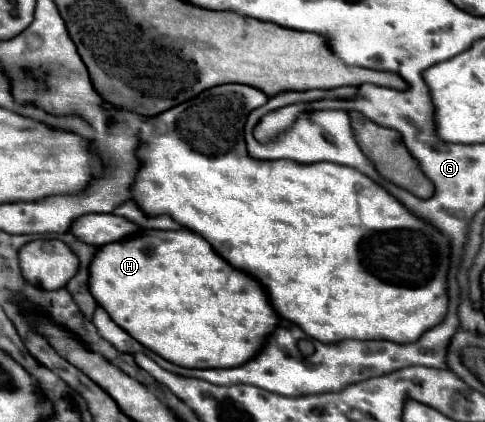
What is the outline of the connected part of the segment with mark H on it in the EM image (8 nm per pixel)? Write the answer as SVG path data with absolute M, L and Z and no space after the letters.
M141 230L129 238L123 238L119 242L111 242L111 244L105 244L101 246L91 264L89 264L89 292L93 294L93 298L97 300L97 304L111 316L111 320L121 326L127 334L131 334L139 344L143 344L145 348L149 348L151 352L159 354L161 358L177 364L177 366L183 366L183 368L235 368L235 366L241 366L243 362L247 362L249 358L253 358L261 346L263 346L263 338L267 338L267 334L277 326L279 318L277 314L273 312L269 300L267 300L267 294L265 290L261 288L259 282L255 282L251 276L239 272L239 270L233 270L213 248L207 240L203 240L201 236L193 234L191 230Z

